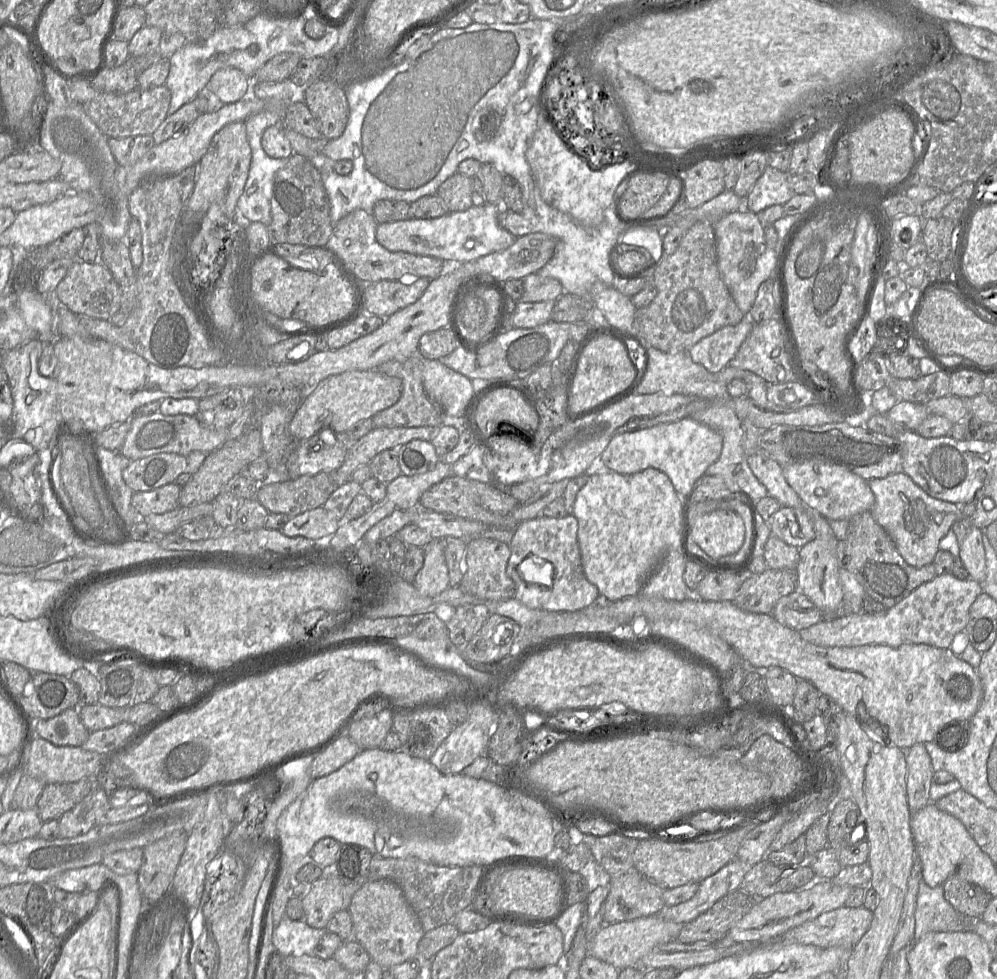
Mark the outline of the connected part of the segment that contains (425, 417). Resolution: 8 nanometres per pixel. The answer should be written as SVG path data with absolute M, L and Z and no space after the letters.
M411 355L407 359L395 359L381 364L377 370L399 378L402 381L402 394L392 406L379 411L371 419L373 427L439 427L444 422L441 409L431 401L423 388L424 358L421 355Z

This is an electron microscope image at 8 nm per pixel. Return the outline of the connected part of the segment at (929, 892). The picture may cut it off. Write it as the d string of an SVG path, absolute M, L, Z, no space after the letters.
M921 880L919 884L914 916L915 916L915 940L918 940L924 934L931 931L968 930L967 927L969 918L980 918L980 917L967 917L965 915L959 914L953 908L953 906L946 900L942 885L930 887L923 880Z

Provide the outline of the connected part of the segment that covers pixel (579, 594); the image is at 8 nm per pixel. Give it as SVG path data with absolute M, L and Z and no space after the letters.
M574 515L563 518L539 516L520 522L514 529L507 575L515 584L515 597L531 609L574 612L598 601L600 593L585 576L578 545L578 521Z

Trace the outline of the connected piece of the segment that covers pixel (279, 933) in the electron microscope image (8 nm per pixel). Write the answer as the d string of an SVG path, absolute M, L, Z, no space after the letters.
M285 916L274 927L272 942L274 949L285 957L315 955L315 949L326 931L310 927L305 920L293 921Z

